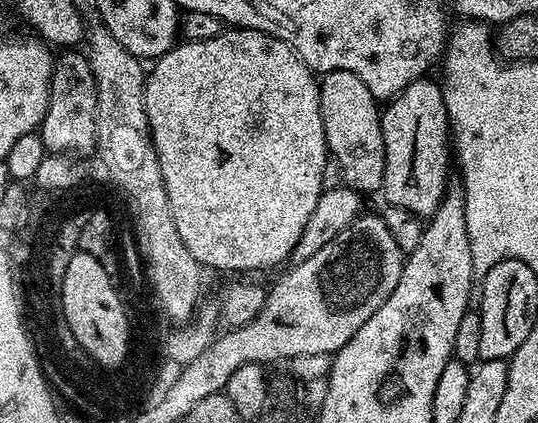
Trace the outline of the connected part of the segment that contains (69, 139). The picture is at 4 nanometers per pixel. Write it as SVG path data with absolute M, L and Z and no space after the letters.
M62 51L55 56L54 70L50 80L48 111L42 120L40 132L44 147L51 154L84 155L82 153L93 154L95 152L98 143L96 139L96 79L92 75L90 60L85 52Z

